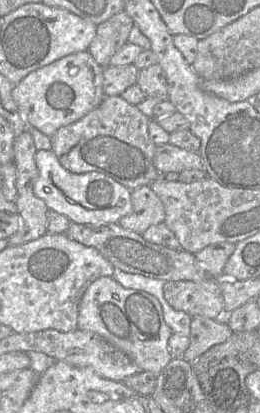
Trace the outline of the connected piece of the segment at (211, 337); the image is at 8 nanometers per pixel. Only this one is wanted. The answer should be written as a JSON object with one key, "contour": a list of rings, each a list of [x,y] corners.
{"contour":[[[191,317],[190,344],[183,356],[184,359],[191,363],[209,348],[227,341],[234,334],[223,318]]]}

